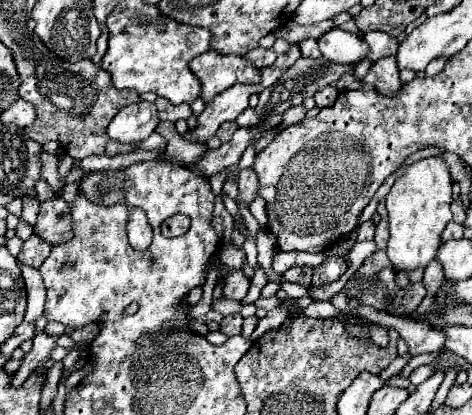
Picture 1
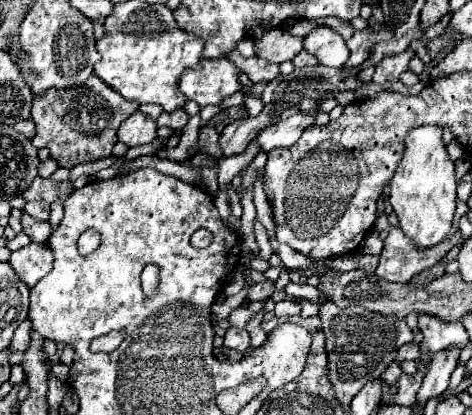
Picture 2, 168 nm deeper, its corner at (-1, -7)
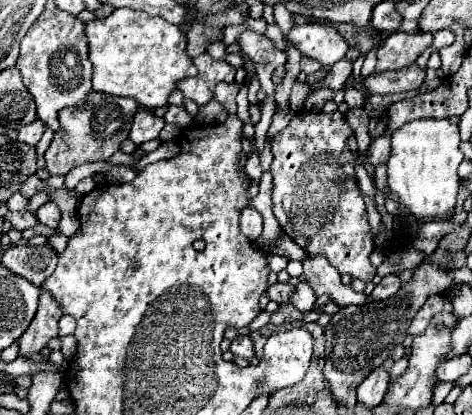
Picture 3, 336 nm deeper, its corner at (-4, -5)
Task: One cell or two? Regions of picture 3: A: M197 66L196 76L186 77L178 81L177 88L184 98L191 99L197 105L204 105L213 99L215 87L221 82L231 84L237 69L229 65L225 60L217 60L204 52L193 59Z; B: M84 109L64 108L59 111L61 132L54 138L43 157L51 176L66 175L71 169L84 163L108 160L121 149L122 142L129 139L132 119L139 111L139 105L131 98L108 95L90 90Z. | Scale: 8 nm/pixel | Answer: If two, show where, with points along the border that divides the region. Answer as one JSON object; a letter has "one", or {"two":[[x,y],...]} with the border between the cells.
{"A":"one","B":"one"}

